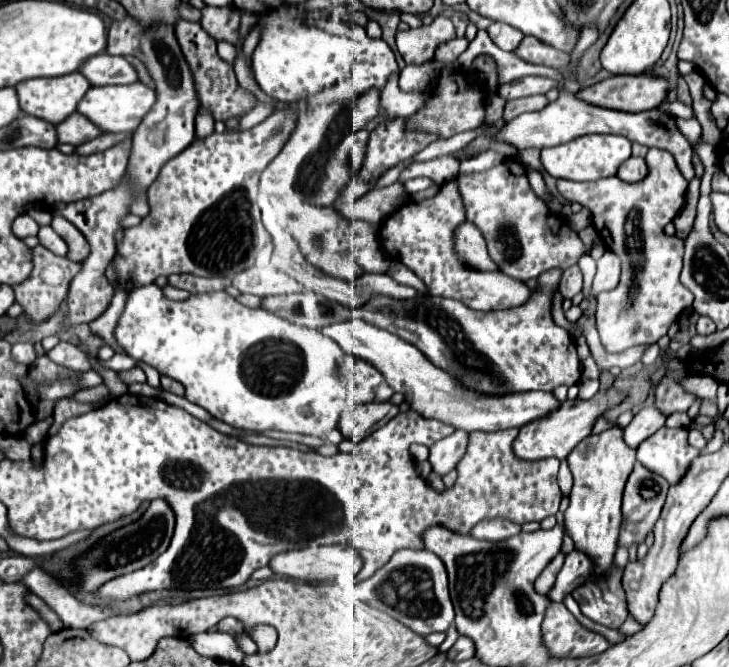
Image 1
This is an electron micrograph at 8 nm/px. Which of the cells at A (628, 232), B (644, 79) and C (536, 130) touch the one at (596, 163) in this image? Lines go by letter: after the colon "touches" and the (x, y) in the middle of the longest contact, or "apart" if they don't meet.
A: touches (586, 180)
B: apart
C: touches (586, 135)

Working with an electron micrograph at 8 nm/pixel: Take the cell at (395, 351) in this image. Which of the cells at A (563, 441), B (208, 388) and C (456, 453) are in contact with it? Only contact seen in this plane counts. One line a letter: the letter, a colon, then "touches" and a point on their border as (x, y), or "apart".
A: touches (542, 417)
B: touches (334, 341)
C: touches (461, 429)

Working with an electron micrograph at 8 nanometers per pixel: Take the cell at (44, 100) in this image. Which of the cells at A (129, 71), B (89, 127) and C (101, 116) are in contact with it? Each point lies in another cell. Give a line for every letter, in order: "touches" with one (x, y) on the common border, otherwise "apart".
A: touches (85, 77)
B: touches (66, 118)
C: touches (82, 97)

